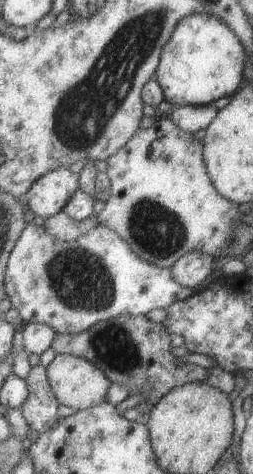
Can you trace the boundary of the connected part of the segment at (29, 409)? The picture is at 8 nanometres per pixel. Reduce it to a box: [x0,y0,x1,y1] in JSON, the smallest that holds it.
[19,366,58,433]

